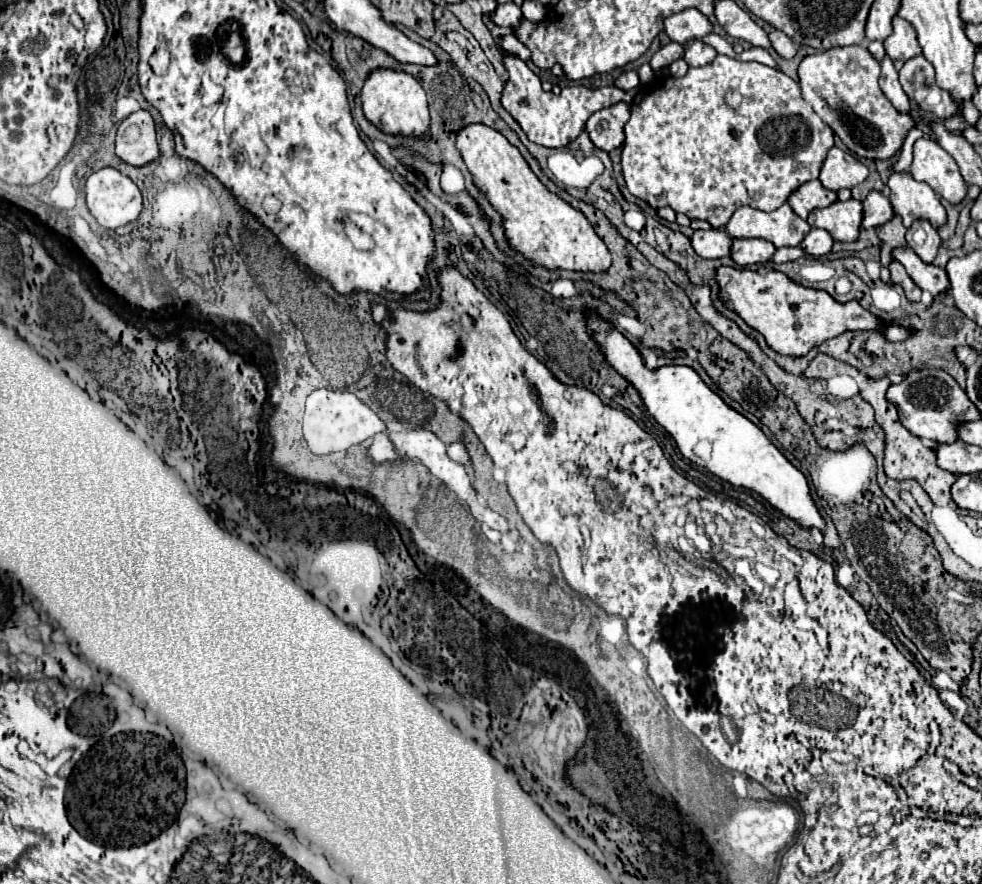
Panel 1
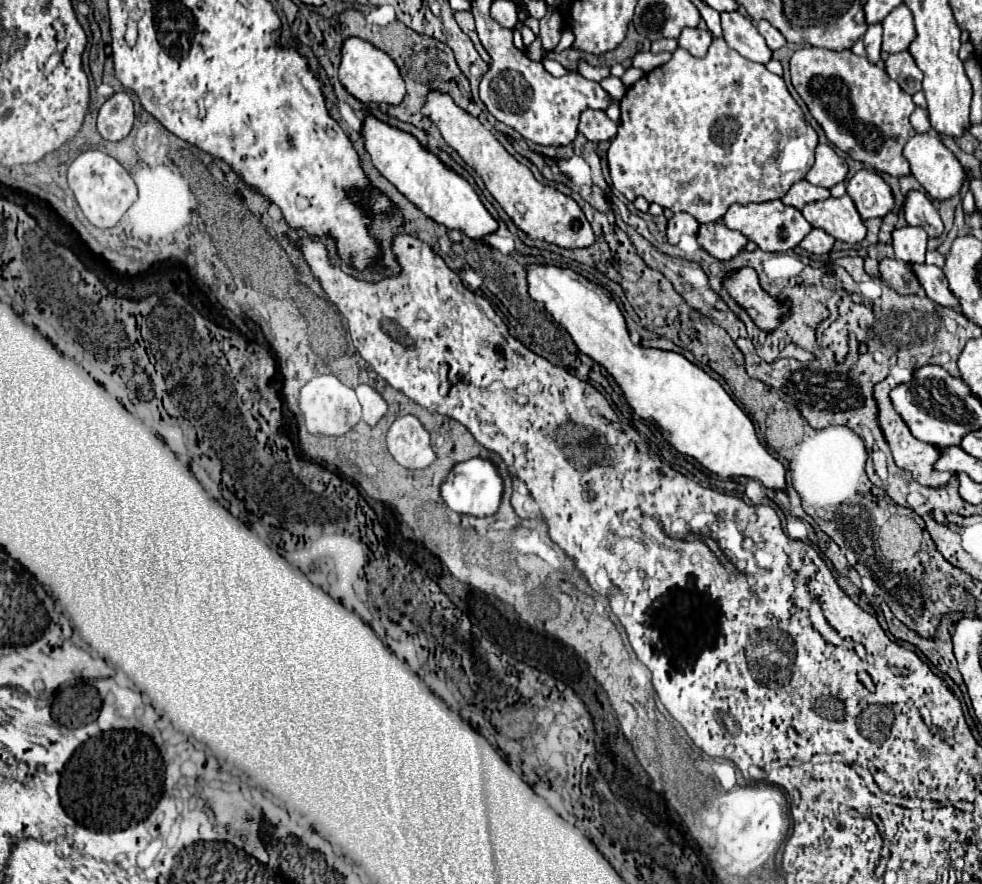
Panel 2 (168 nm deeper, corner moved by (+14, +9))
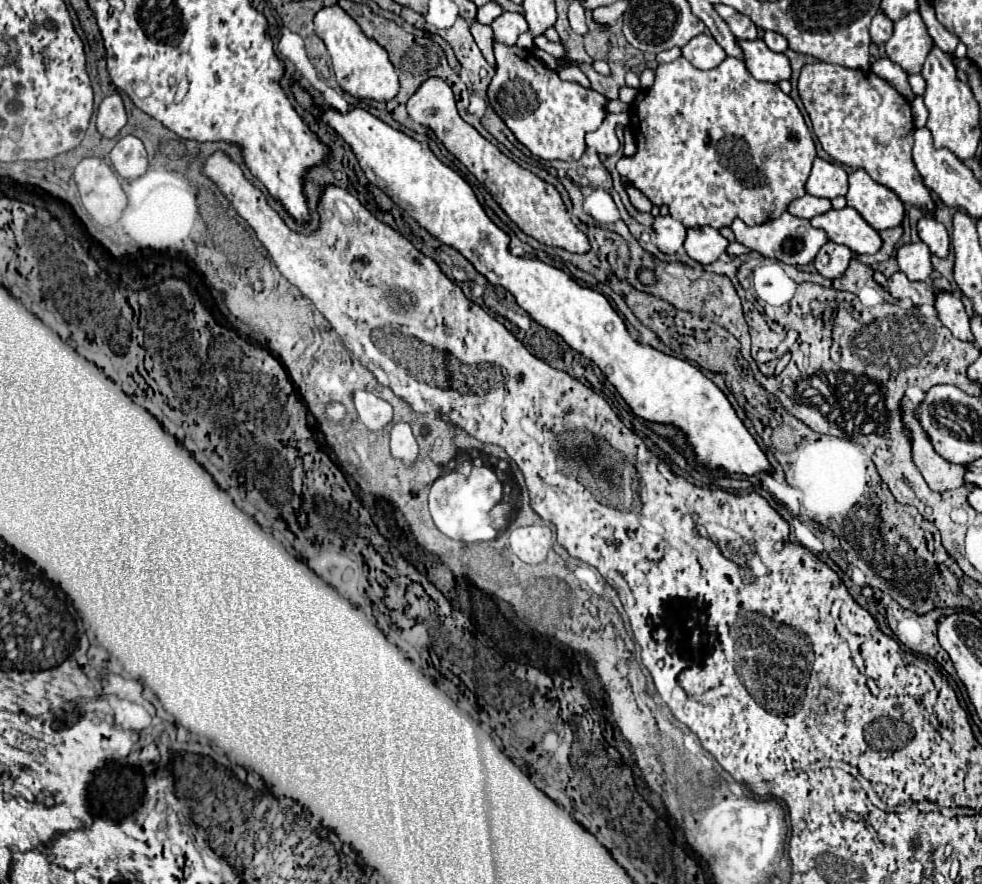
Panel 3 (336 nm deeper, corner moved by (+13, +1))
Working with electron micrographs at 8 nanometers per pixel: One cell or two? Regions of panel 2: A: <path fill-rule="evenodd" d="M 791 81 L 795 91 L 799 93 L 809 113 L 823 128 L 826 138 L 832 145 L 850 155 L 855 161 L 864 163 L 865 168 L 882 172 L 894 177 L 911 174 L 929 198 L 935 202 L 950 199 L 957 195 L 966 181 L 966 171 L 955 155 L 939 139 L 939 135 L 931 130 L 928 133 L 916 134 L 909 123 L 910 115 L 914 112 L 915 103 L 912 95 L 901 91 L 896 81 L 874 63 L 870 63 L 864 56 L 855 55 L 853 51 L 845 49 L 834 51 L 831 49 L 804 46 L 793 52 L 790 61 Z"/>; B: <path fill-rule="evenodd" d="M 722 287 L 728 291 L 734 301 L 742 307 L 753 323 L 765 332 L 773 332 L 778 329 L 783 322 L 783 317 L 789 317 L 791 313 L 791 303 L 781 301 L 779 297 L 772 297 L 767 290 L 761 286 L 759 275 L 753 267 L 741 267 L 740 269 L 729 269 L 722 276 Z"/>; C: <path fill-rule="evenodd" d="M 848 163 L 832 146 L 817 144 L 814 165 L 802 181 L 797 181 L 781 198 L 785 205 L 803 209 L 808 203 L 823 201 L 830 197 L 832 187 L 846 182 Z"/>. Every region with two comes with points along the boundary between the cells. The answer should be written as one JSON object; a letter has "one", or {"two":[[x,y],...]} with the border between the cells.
{"A":{"two":[[916,134],[903,145],[901,152],[908,163],[910,173]]},"B":"one","C":{"two":[[803,178],[818,186],[824,186],[829,190]]}}

